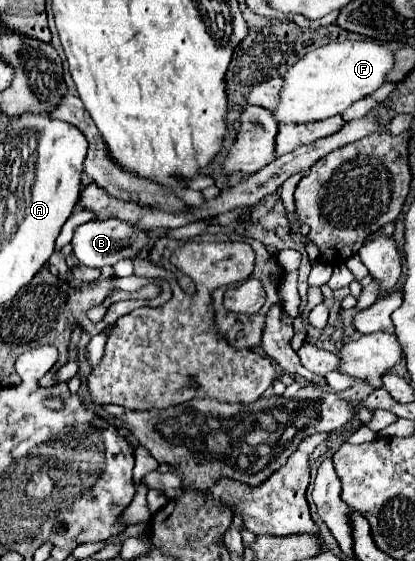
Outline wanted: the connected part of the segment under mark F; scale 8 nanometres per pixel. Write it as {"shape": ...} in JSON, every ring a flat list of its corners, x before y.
{"shape":[[343,41,309,51,283,75,283,87,277,107,271,109,275,121,283,123,313,123,333,115,341,115,351,103,373,93,393,67,393,53,383,45,369,41]]}

